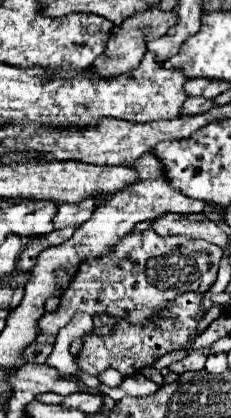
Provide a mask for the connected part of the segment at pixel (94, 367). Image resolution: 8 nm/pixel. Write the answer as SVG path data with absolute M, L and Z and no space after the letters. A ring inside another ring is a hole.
M187 292L187 296L179 296L179 300L173 300L155 316L153 322L147 322L143 326L127 324L127 320L115 320L115 316L93 316L93 332L87 332L83 336L83 348L77 356L77 364L81 370L97 376L99 372L107 368L115 368L121 374L131 374L131 366L135 370L141 370L149 364L153 364L157 358L161 358L167 352L179 350L187 344L189 336L195 334L195 328L201 314L201 296L195 292Z

